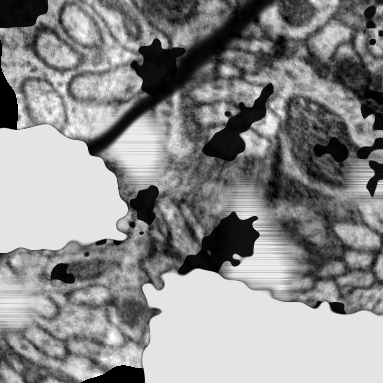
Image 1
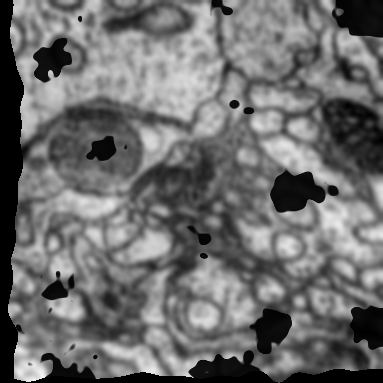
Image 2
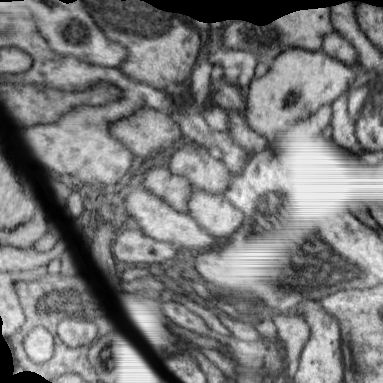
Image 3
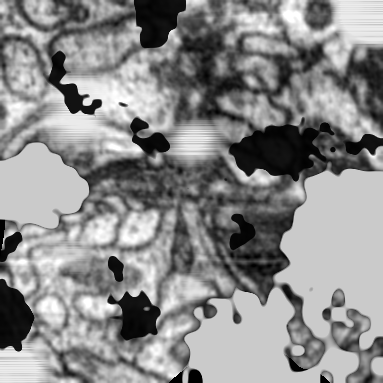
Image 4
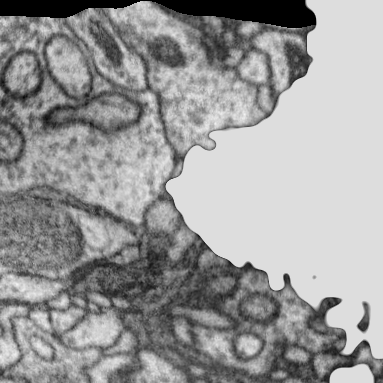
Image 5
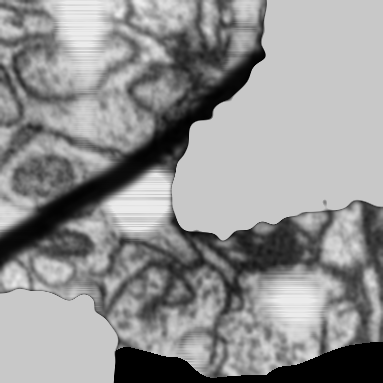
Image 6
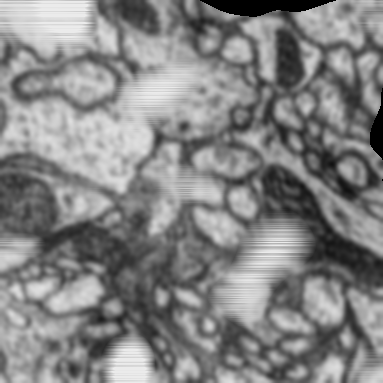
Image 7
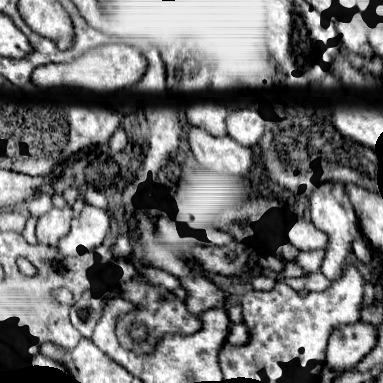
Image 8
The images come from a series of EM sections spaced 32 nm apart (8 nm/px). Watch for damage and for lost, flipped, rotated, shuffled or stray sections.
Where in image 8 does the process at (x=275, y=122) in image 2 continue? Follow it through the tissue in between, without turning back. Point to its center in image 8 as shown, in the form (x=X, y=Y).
(x=205, y=113)

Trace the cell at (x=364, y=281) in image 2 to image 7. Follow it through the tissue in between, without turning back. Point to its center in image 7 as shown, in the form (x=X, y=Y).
(x=276, y=357)

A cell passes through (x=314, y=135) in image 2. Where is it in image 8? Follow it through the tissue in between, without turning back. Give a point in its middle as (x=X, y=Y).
(x=247, y=127)

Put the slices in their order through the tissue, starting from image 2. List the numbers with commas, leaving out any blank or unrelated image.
2, 5, 7, 8, 1, 4, 6, 3

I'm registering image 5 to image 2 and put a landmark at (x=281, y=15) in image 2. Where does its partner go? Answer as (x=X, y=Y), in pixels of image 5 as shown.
(x=230, y=97)

